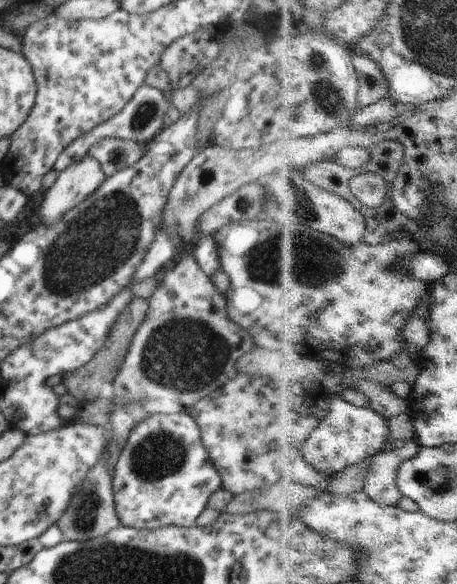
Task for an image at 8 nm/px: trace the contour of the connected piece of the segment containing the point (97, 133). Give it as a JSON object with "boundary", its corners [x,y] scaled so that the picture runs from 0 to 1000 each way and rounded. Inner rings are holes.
{"boundary":[[[311,144],[263,193],[247,197],[236,207],[204,217],[195,226],[182,228],[158,245],[149,247],[131,260],[116,289],[129,295],[144,289],[158,276],[177,274],[179,269],[195,264],[195,255],[206,247],[219,248],[228,236],[263,236],[280,243],[293,243],[300,248],[317,248],[352,226],[359,217],[359,197],[363,197],[363,188],[370,182],[370,168],[357,163],[354,156],[328,144]]]}

